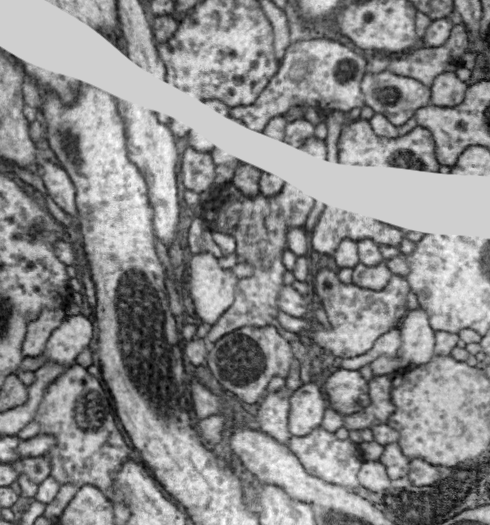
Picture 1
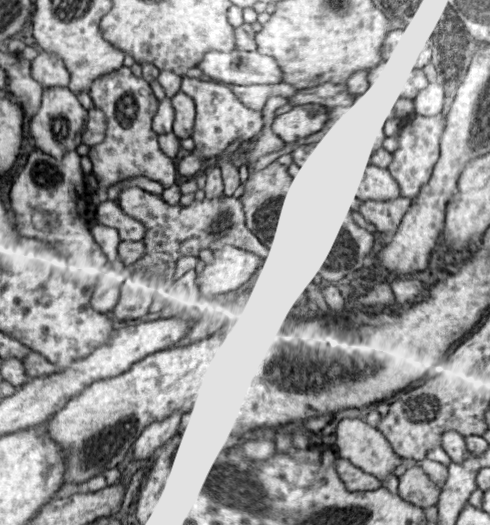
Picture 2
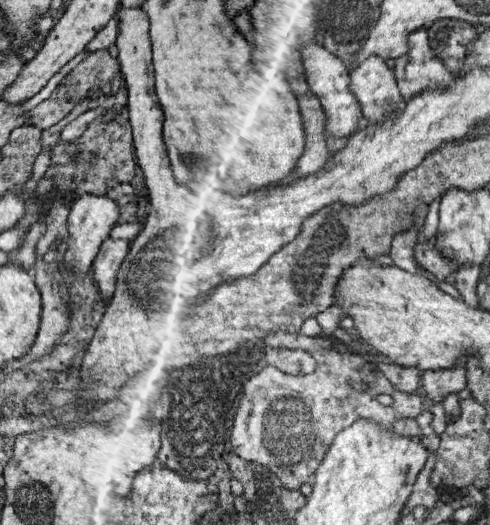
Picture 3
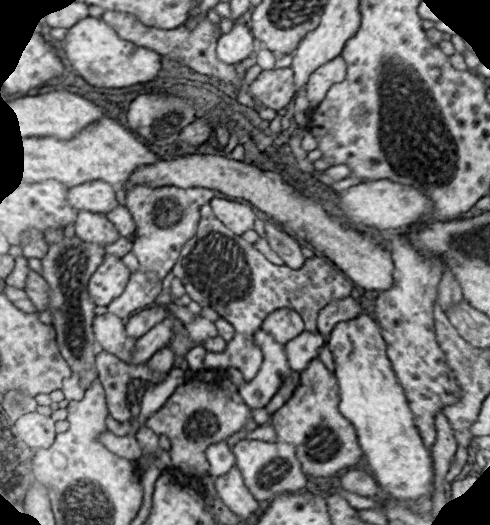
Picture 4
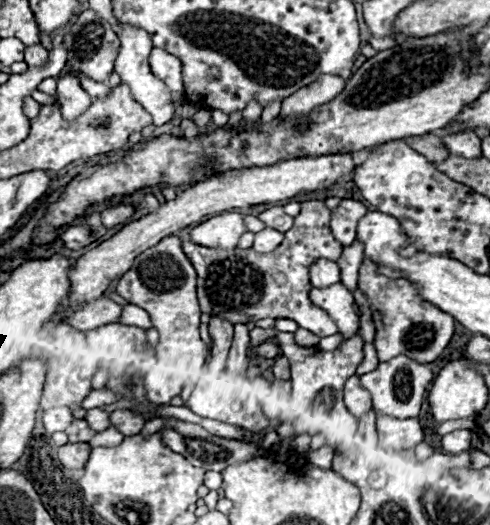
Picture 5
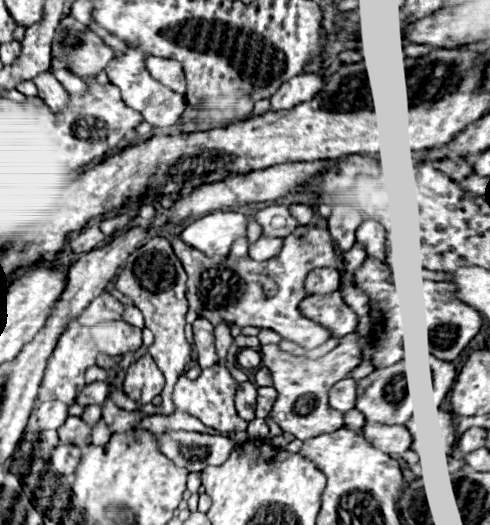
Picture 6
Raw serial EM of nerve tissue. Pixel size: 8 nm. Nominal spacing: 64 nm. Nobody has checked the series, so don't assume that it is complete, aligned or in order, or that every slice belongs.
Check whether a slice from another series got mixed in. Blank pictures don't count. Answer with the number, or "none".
3

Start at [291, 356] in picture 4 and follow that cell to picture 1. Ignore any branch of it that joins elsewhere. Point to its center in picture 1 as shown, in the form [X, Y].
[226, 162]

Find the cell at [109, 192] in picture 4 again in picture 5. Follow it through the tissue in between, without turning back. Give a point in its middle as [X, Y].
[101, 311]

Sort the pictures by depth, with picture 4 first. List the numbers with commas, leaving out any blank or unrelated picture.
4, 5, 6, 2, 1

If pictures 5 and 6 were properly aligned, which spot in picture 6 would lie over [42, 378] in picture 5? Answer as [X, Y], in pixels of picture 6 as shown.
[35, 372]

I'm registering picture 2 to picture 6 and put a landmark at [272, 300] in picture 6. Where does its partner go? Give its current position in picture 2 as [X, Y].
[175, 228]

